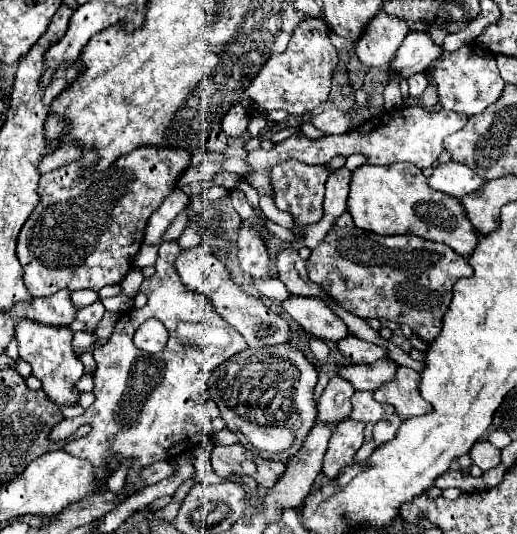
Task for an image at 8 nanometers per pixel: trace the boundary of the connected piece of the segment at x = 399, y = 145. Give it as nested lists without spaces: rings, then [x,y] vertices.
[[[413,106],[413,108],[399,108],[393,112],[383,112],[379,114],[379,118],[371,118],[367,122],[363,122],[359,128],[345,132],[345,134],[337,134],[337,136],[325,136],[321,140],[309,140],[307,136],[291,136],[283,142],[279,142],[273,150],[255,150],[251,154],[247,154],[247,162],[253,168],[251,174],[245,176],[245,180],[259,190],[259,194],[269,194],[273,196],[273,188],[271,182],[267,178],[269,168],[275,166],[277,162],[283,160],[301,160],[301,162],[319,162],[319,164],[327,164],[333,156],[343,154],[343,156],[351,156],[351,154],[365,154],[369,156],[371,164],[391,164],[391,162],[411,162],[417,168],[427,168],[431,166],[437,156],[443,152],[443,140],[461,130],[467,122],[467,116],[459,114],[459,112],[449,112],[449,110],[441,110],[437,114],[429,114],[425,108],[421,106]]]

